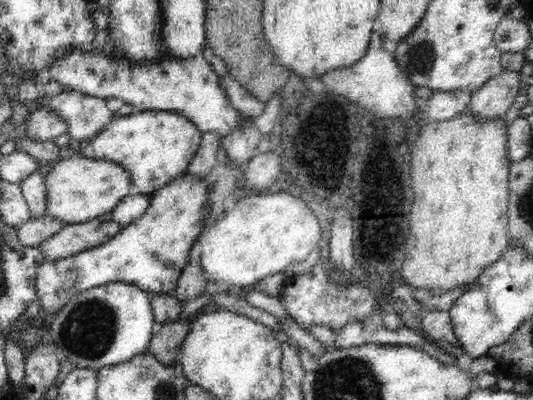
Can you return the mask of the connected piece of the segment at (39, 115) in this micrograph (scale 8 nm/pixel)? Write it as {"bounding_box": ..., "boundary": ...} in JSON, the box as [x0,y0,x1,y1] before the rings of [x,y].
{"bounding_box":[25,109,67,141],"boundary":[[[36,109],[28,119],[25,138],[35,141],[53,141],[54,137],[67,132],[67,124],[51,109]]]}

